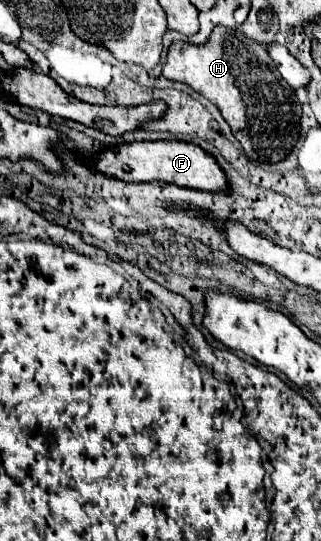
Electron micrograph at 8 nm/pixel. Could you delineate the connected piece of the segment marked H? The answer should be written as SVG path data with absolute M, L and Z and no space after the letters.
M216 26L206 46L172 42L166 64L162 66L162 76L174 82L184 82L214 102L230 124L232 134L242 144L246 156L252 160L278 162L290 154L298 140L302 110L294 96L294 88L290 88L278 74L266 46L246 38L240 30Z

